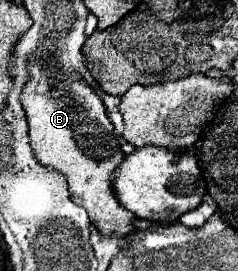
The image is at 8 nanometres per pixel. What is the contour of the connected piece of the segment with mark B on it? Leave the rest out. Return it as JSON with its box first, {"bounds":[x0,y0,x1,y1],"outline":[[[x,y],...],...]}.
{"bounds":[21,59,135,239],"outline":[[[31,59],[29,71],[31,81],[21,95],[21,103],[27,113],[29,137],[39,163],[53,167],[67,177],[71,199],[87,211],[101,235],[125,239],[135,231],[135,215],[119,203],[113,191],[113,173],[119,163],[123,163],[125,153],[121,151],[119,137],[113,131],[113,123],[109,121],[99,95],[93,87],[75,79],[75,73],[45,65],[41,59]]]}

